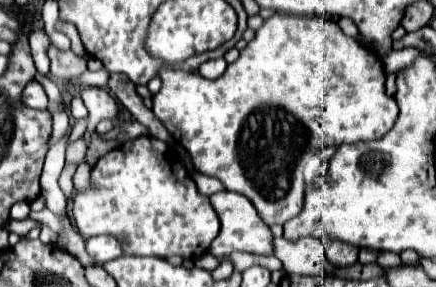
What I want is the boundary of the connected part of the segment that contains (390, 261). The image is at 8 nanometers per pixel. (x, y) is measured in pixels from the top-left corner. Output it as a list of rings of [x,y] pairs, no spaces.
[[[383,251],[383,253],[379,253],[379,259],[377,259],[377,263],[379,263],[381,267],[399,267],[399,263],[401,263],[401,257],[399,257],[397,253]]]

